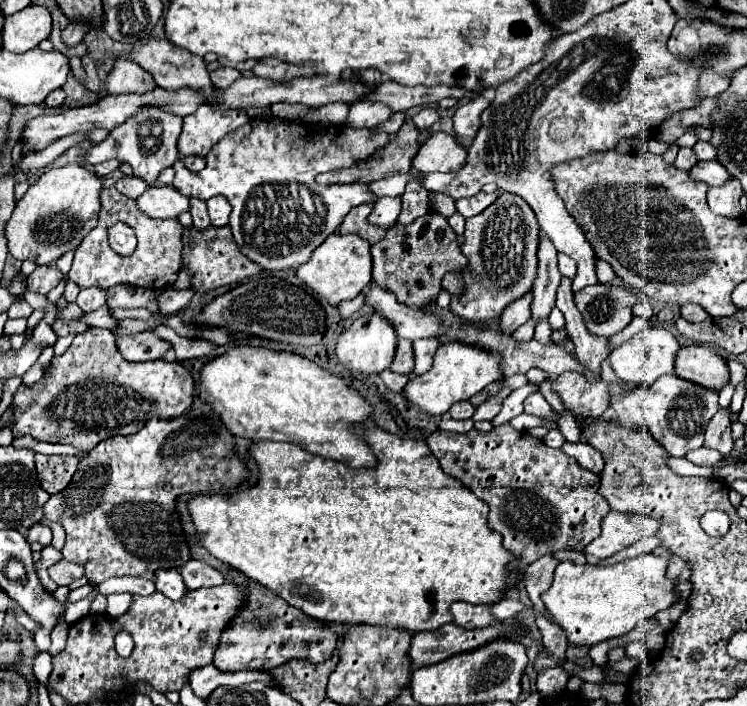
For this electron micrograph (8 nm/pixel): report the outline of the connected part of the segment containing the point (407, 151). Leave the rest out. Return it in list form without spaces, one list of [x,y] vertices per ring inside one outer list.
[[[407,121],[397,135],[379,151],[375,151],[371,157],[357,161],[353,167],[347,169],[337,169],[337,171],[327,171],[319,173],[315,179],[321,185],[331,185],[331,183],[373,183],[379,179],[385,179],[385,175],[395,175],[395,173],[407,173],[411,169],[411,157],[415,155],[415,149],[419,149],[417,143],[419,129]]]

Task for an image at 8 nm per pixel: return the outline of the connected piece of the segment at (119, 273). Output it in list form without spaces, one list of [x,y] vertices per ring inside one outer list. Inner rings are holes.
[[[105,187],[99,193],[99,201],[101,201],[101,211],[99,211],[99,221],[97,227],[89,231],[87,237],[83,237],[83,241],[77,245],[75,249],[75,259],[69,271],[69,279],[75,281],[81,289],[87,287],[101,287],[107,289],[111,285],[117,283],[125,283],[125,285],[135,285],[135,287],[145,287],[145,289],[165,289],[171,287],[177,279],[179,273],[179,257],[181,257],[181,223],[175,219],[151,219],[147,215],[143,215],[135,201],[121,195],[115,187]],[[115,223],[127,223],[135,229],[137,233],[137,249],[133,255],[129,257],[121,257],[117,255],[109,243],[107,243],[107,229],[109,225]]]

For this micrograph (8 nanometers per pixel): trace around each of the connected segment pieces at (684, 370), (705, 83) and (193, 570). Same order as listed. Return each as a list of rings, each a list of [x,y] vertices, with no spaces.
[[[707,345],[681,347],[675,357],[675,373],[687,381],[719,391],[729,381],[725,361]]]
[[[703,71],[701,77],[699,77],[699,95],[697,95],[697,99],[703,101],[707,97],[715,97],[715,95],[723,93],[729,87],[729,81],[731,81],[731,77],[719,77],[715,73]]]
[[[189,559],[181,569],[179,569],[183,581],[185,581],[185,587],[187,589],[203,589],[203,587],[215,587],[215,585],[221,585],[225,583],[225,577],[213,569],[211,565],[207,563],[201,563],[201,561],[195,561],[195,559]]]

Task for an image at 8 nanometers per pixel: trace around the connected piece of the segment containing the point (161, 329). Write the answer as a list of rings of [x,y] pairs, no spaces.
[[[157,325],[157,327],[153,327],[151,331],[153,331],[157,337],[167,339],[167,341],[173,345],[175,355],[177,355],[179,361],[191,359],[191,357],[209,357],[209,355],[213,353],[213,349],[215,349],[213,343],[209,343],[209,341],[205,341],[205,339],[181,337],[181,335],[177,335],[171,327],[167,327],[167,325]]]

